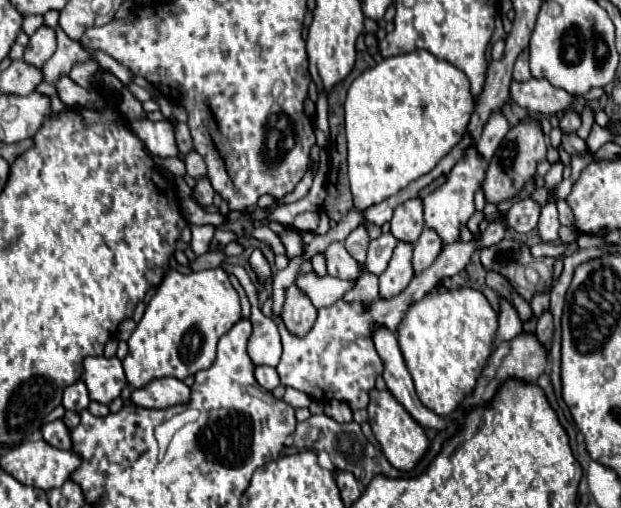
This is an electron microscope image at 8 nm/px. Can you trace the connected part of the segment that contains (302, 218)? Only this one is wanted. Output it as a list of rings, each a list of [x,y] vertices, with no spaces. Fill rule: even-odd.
[[[313,211],[313,213],[299,213],[297,217],[295,217],[295,223],[293,223],[293,227],[297,229],[297,231],[311,231],[311,233],[315,233],[319,226],[319,213],[317,211]]]

